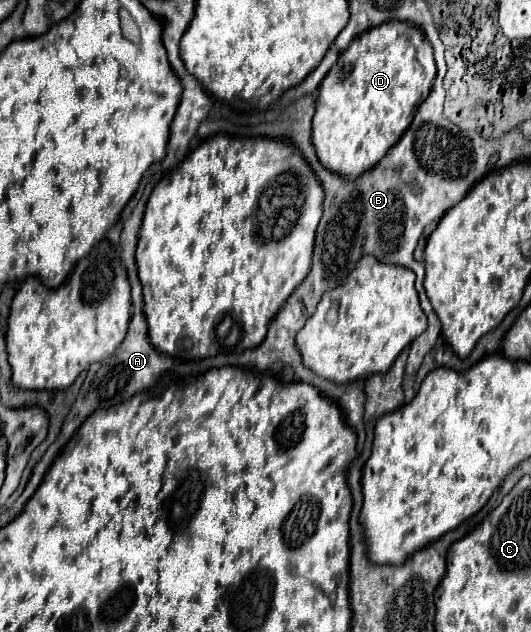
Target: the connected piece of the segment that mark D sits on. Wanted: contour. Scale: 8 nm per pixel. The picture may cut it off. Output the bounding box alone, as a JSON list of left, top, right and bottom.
[313,21,435,179]

